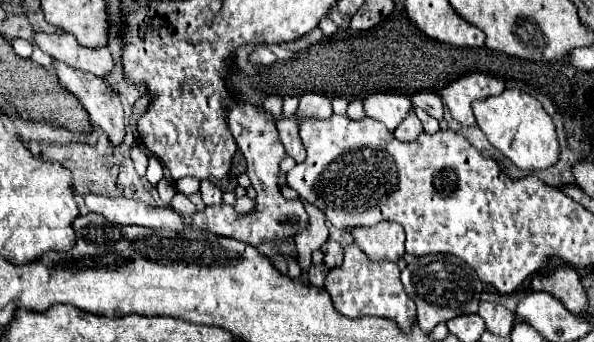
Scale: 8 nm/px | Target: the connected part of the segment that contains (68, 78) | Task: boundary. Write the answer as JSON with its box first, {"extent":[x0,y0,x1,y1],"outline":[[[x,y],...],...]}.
{"extent":[55,60,125,144],"outline":[[[57,60],[55,68],[59,82],[71,94],[77,96],[77,100],[89,112],[91,122],[107,132],[111,144],[121,144],[125,136],[125,124],[123,124],[123,106],[119,94],[99,76],[73,70],[71,66],[65,66],[63,62]]]}

